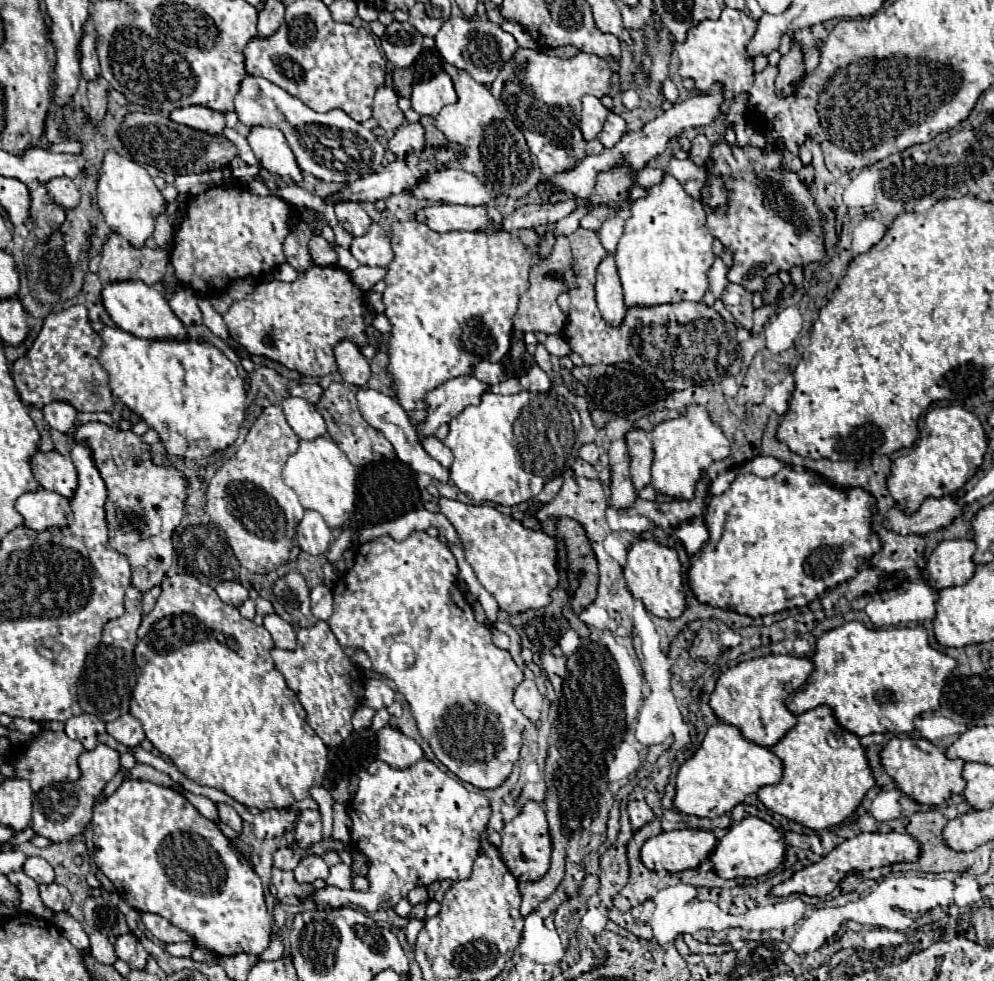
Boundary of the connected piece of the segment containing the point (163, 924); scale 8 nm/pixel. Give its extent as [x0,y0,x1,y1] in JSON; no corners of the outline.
[140,912,192,944]

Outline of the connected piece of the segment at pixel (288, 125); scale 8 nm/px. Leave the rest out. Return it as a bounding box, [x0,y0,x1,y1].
[234,74,384,182]

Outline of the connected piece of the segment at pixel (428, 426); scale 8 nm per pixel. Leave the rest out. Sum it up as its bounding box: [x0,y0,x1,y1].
[416,374,488,438]

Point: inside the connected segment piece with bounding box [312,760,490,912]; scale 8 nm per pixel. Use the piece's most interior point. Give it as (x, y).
(418, 825)

